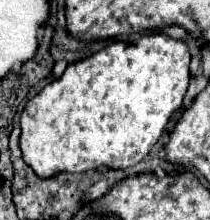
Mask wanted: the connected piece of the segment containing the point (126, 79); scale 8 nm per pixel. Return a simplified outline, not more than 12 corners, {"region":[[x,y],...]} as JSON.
{"region":[[113,42],[21,114],[39,178],[129,168],[181,108],[187,44]]}

